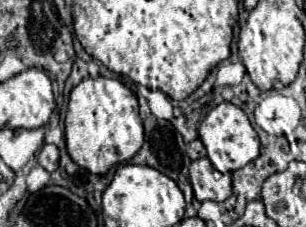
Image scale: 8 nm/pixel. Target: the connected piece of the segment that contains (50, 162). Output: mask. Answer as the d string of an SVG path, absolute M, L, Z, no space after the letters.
M43 145L43 149L37 155L37 161L43 169L53 173L59 167L59 149L55 145Z

